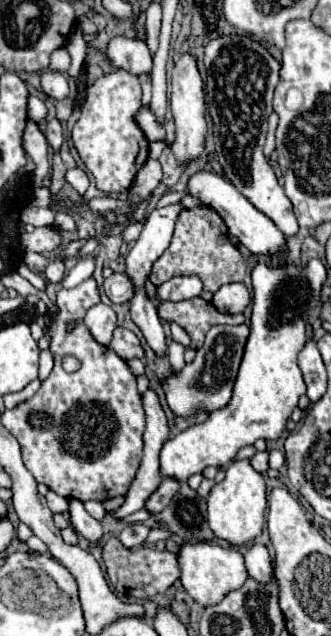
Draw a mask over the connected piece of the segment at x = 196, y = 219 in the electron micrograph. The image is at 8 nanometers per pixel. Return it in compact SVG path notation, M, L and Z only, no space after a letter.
M203 205L183 209L179 213L173 241L153 264L151 274L155 275L155 287L177 275L199 275L205 289L219 289L225 283L243 281L247 275L247 265L239 249L229 241L227 225L219 217L219 213Z

